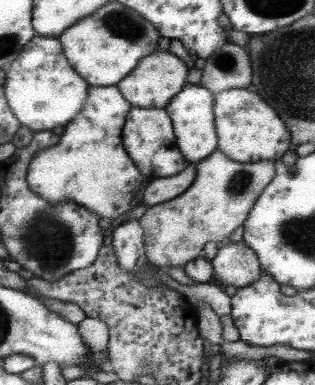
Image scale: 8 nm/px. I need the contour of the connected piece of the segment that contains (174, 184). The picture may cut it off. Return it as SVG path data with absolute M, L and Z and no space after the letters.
M189 163L178 175L151 180L143 193L143 204L155 206L178 198L192 185L197 174L195 166Z

